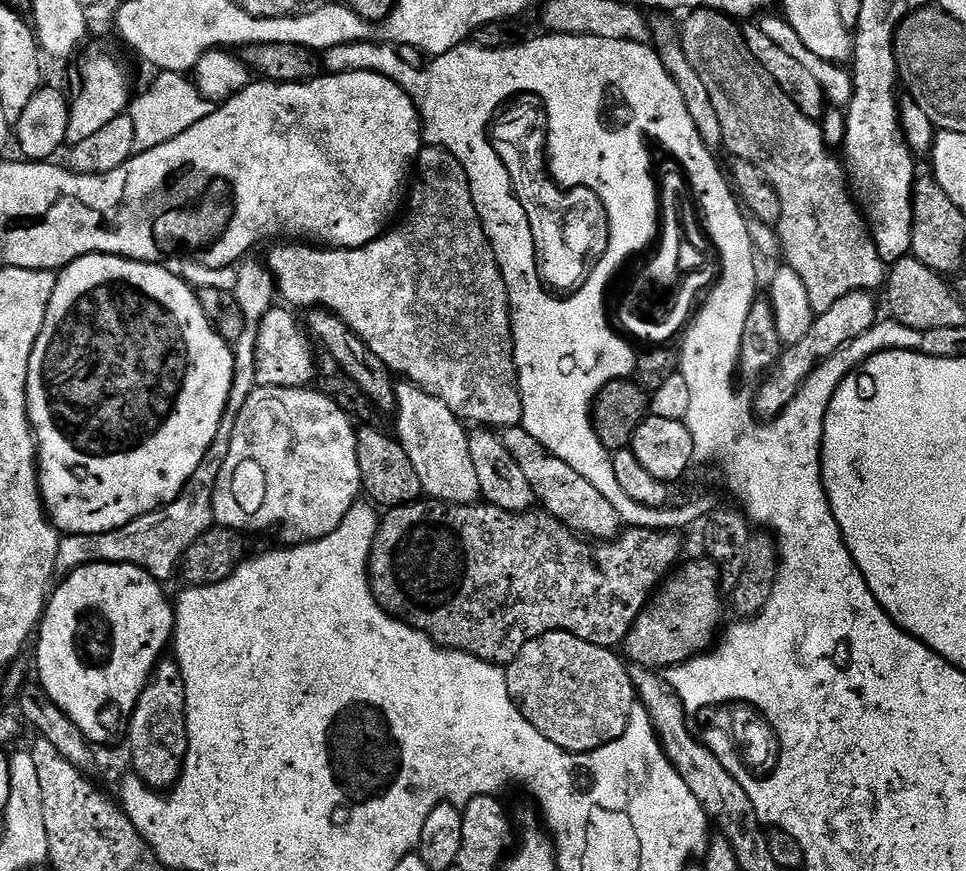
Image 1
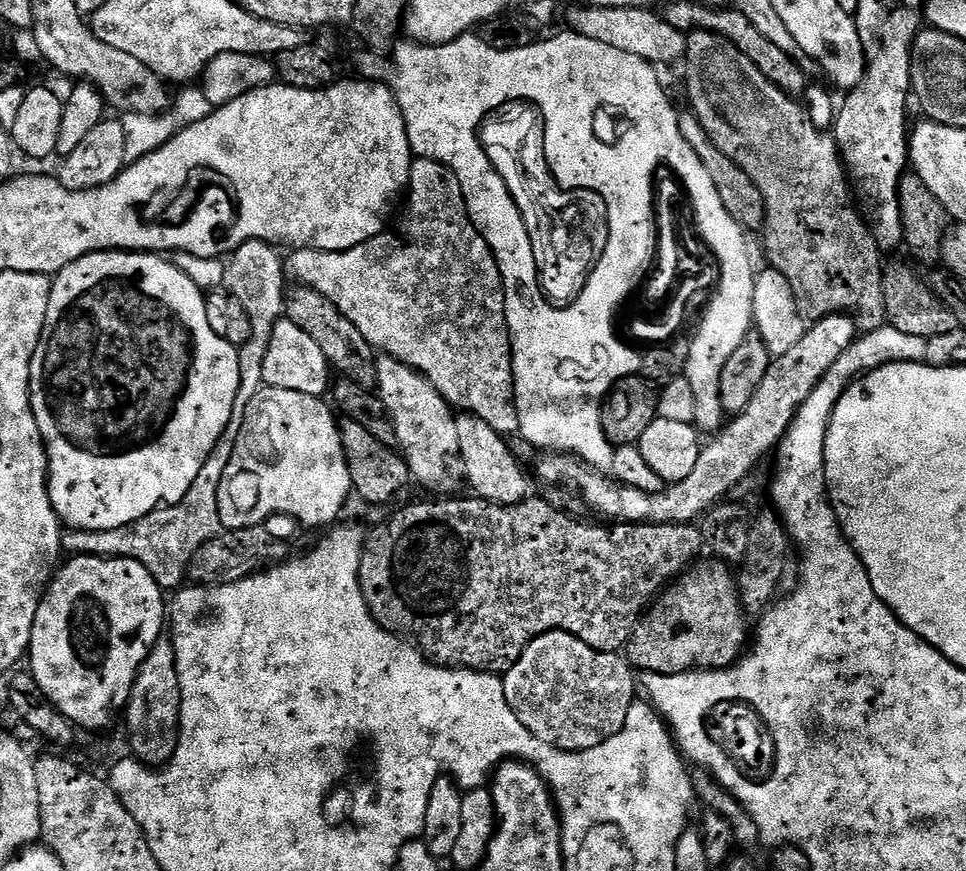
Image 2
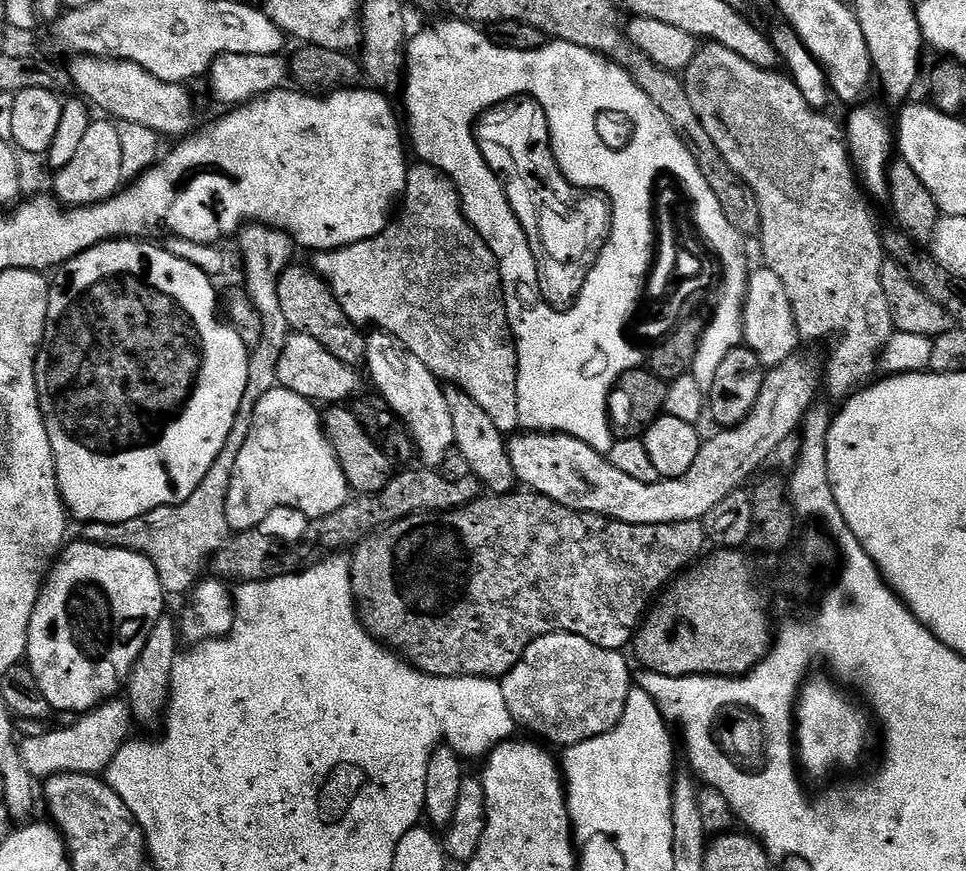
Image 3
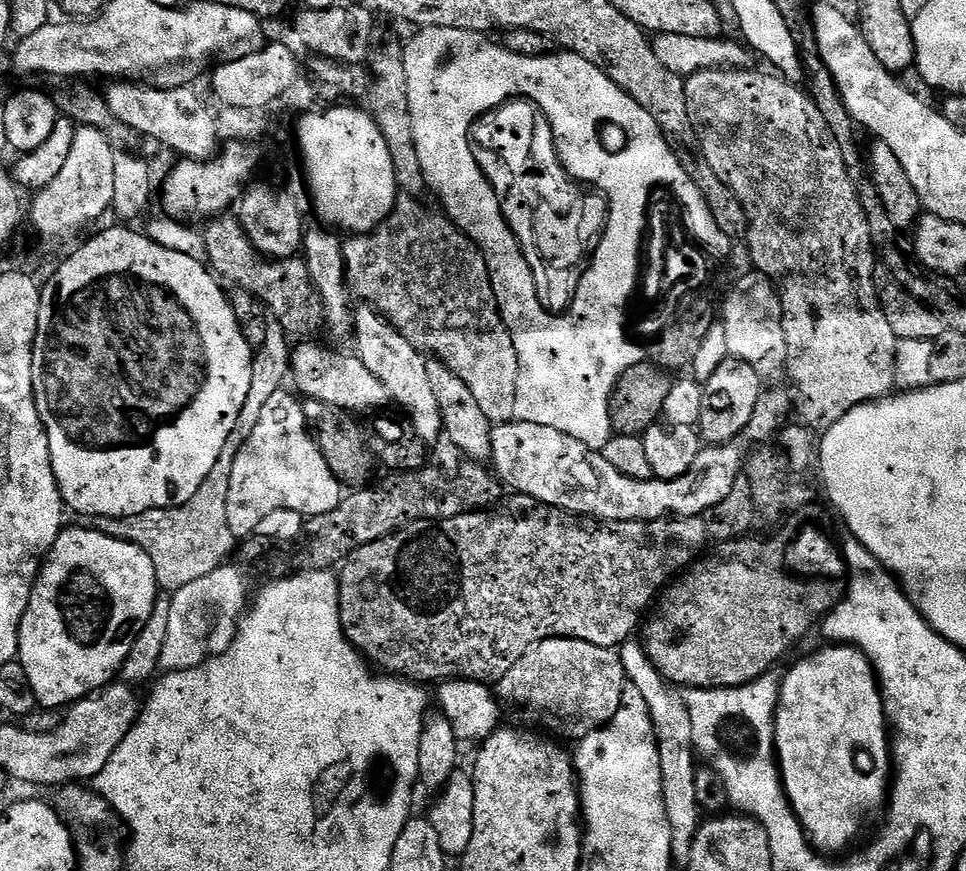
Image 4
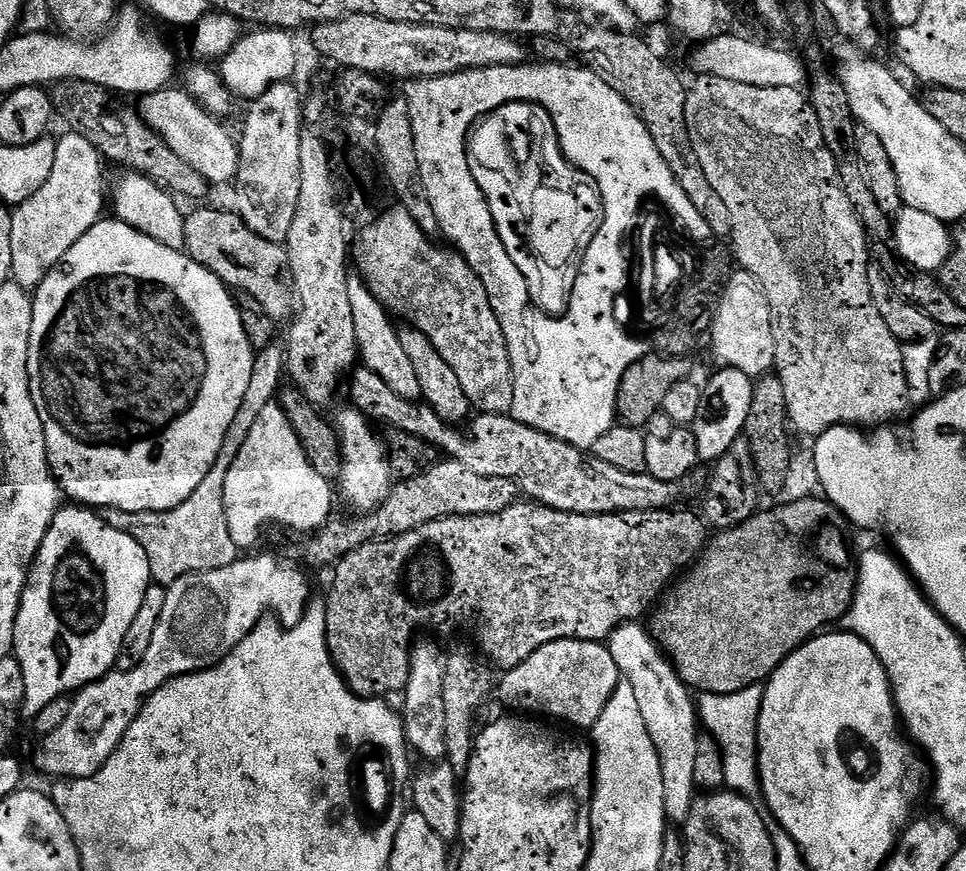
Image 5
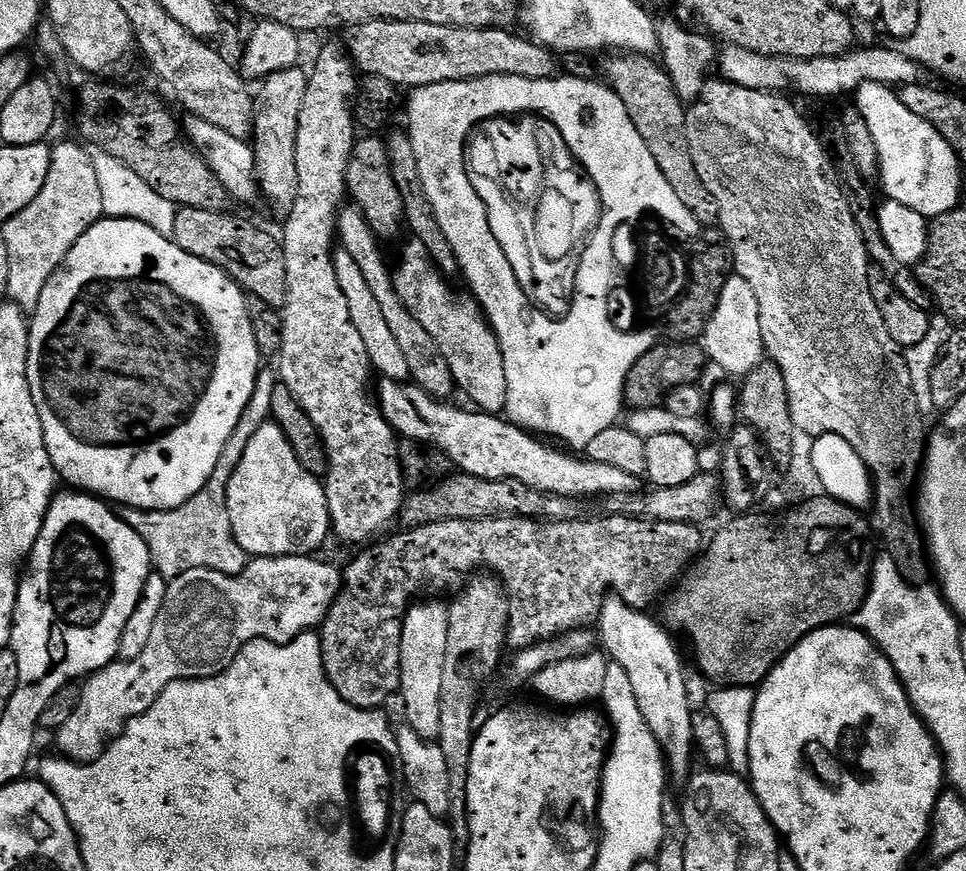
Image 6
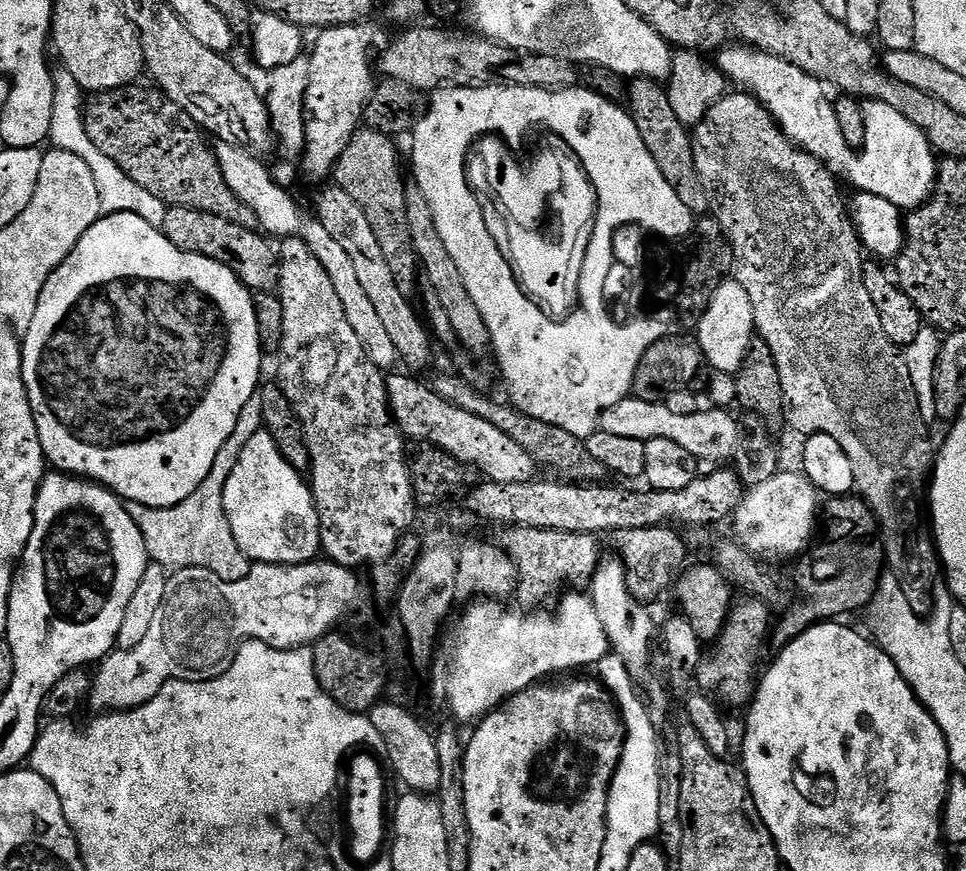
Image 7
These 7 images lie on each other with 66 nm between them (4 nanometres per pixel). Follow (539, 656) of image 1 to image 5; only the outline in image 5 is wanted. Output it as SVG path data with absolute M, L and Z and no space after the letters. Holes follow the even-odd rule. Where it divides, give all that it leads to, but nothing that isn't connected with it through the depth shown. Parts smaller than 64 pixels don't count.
M555 640L534 650L534 654L530 654L530 658L526 658L526 662L507 669L499 677L498 696L500 694L501 702L513 713L531 714L536 718L549 716L552 720L561 720L562 723L573 724L576 728L592 730L602 718L602 712L606 710L621 679L614 658L603 643L595 640Z

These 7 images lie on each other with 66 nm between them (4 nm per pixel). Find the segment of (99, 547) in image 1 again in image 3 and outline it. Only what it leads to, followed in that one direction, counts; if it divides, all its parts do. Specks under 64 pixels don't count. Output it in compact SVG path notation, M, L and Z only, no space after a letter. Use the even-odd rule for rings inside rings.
M255 222L245 224L235 237L234 243L240 247L240 256L244 259L244 281L242 287L248 294L253 307L260 315L261 326L264 329L258 346L251 349L248 357L248 381L246 392L242 394L241 413L251 413L253 404L257 404L271 388L277 387L276 366L280 351L284 348L284 341L290 329L286 318L282 314L282 306L278 306L278 292L276 282L280 275L293 263L292 252L294 245L292 239L277 228L267 228L265 224ZM233 430L224 449L210 466L206 478L202 478L198 490L194 490L194 494L190 494L186 502L175 504L172 508L150 510L130 522L121 524L85 523L83 539L90 544L137 552L139 556L145 556L154 566L165 593L191 593L201 579L200 571L203 568L205 571L212 556L230 539L224 502L241 439L241 433Z

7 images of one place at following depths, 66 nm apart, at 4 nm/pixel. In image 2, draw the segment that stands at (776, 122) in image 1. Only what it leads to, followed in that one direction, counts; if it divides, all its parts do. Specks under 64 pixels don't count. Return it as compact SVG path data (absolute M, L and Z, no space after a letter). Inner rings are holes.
M703 28L697 32L687 33L687 38L686 65L688 64L688 100L692 103L691 115L698 118L698 122L706 130L712 144L718 146L718 150L722 154L726 154L726 158L730 158L742 170L746 170L746 174L750 174L754 186L758 186L758 190L762 190L762 198L768 211L768 217L765 218L762 229L764 248L768 251L767 263L784 274L792 284L793 294L796 296L800 310L805 317L818 321L823 316L833 316L835 312L842 312L854 314L856 327L861 333L873 332L876 328L883 328L886 317L884 315L884 295L882 294L882 278L884 277L882 253L854 203L854 193L846 175L844 162L840 159L840 147L836 144L835 135L831 131L816 128L814 122L810 122L807 111L801 105L799 108L796 105L799 103L788 93L783 92L777 84L770 82L770 78L766 78L766 74L762 74L762 70L758 70L758 66L754 66L754 62L750 62L750 58L746 58L746 54L742 54L742 50L738 50L738 46L731 44L724 36L720 36L716 32L707 32Z

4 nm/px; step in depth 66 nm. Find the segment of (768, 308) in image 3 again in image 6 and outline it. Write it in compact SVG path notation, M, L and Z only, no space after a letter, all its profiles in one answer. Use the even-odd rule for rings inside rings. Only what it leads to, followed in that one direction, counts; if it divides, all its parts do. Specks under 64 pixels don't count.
M733 274L723 287L711 321L702 337L702 347L707 359L724 371L743 378L765 359L766 349L761 328L761 306L750 282Z

